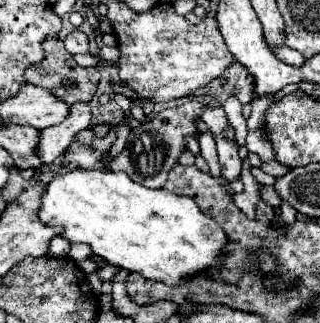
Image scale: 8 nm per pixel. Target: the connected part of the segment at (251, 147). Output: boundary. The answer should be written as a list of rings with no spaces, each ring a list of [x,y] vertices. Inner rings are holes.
[[[259,130],[259,132],[247,136],[247,150],[259,154],[263,162],[271,162],[271,160],[275,160],[273,144],[269,142],[269,138],[267,138],[267,134],[265,134],[263,130]]]

